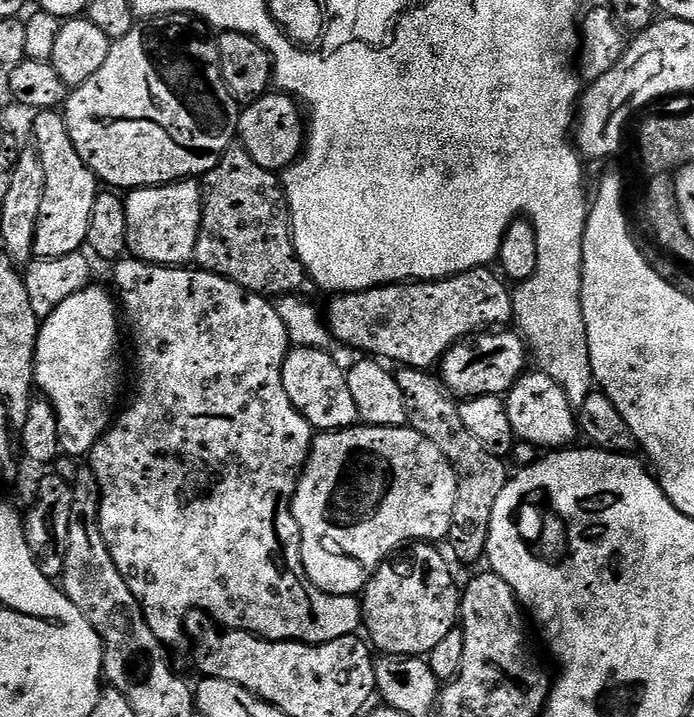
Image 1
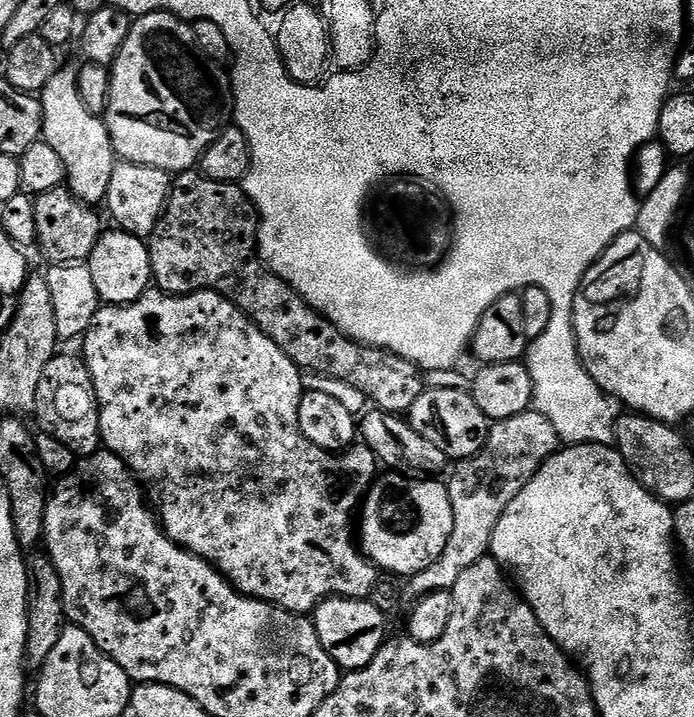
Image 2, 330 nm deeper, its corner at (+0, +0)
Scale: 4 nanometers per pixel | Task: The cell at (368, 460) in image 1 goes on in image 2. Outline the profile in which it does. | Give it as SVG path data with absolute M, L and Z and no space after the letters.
M416 474L384 475L366 493L366 503L362 508L364 533L359 533L358 544L377 569L384 571L385 568L396 576L411 578L426 570L426 566L433 564L446 550L446 542L450 542L450 534L454 530L454 506L450 502L447 483L440 481L439 484L436 478L421 478Z

